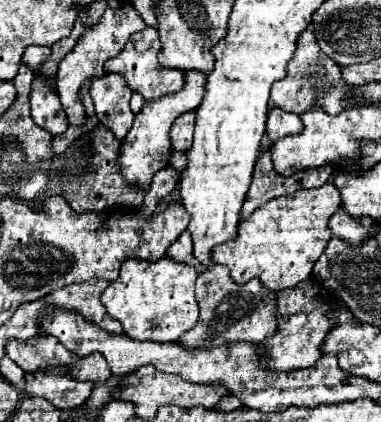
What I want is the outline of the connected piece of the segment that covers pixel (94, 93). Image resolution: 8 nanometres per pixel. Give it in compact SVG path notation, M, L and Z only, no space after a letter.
M107 73L91 83L91 99L95 103L95 115L99 123L109 127L119 139L127 135L133 125L133 111L129 109L131 89L117 73Z

